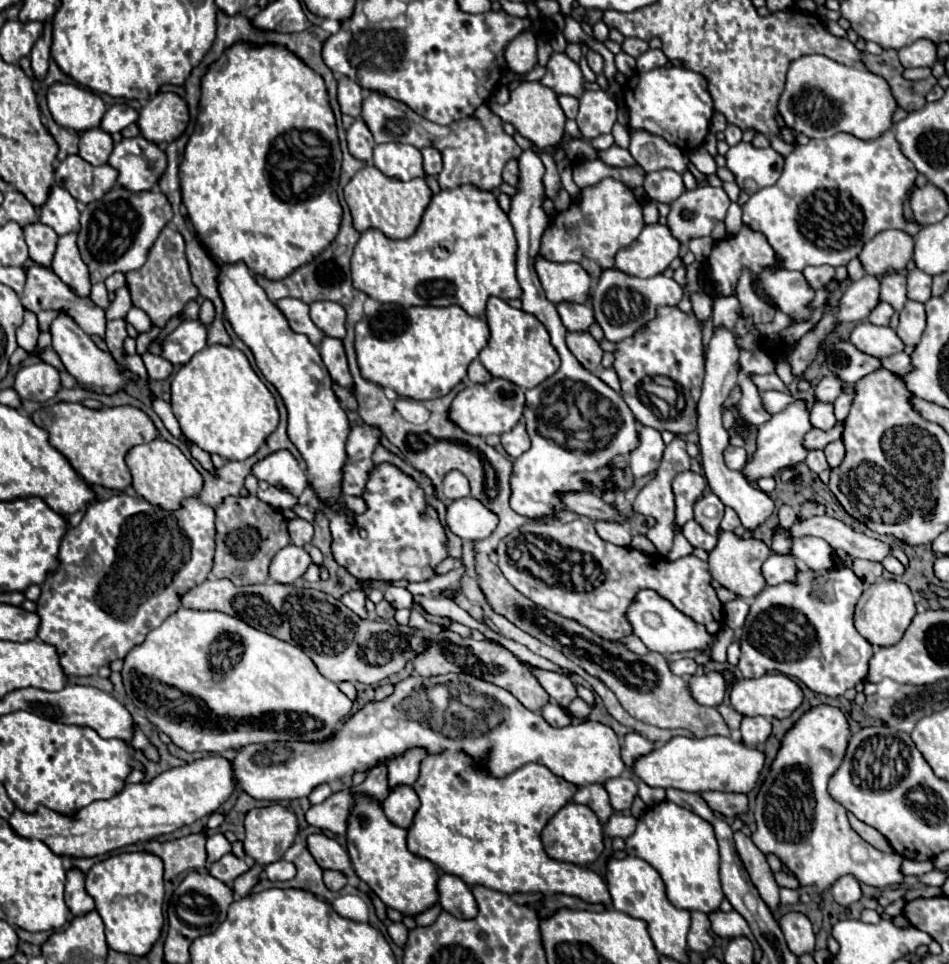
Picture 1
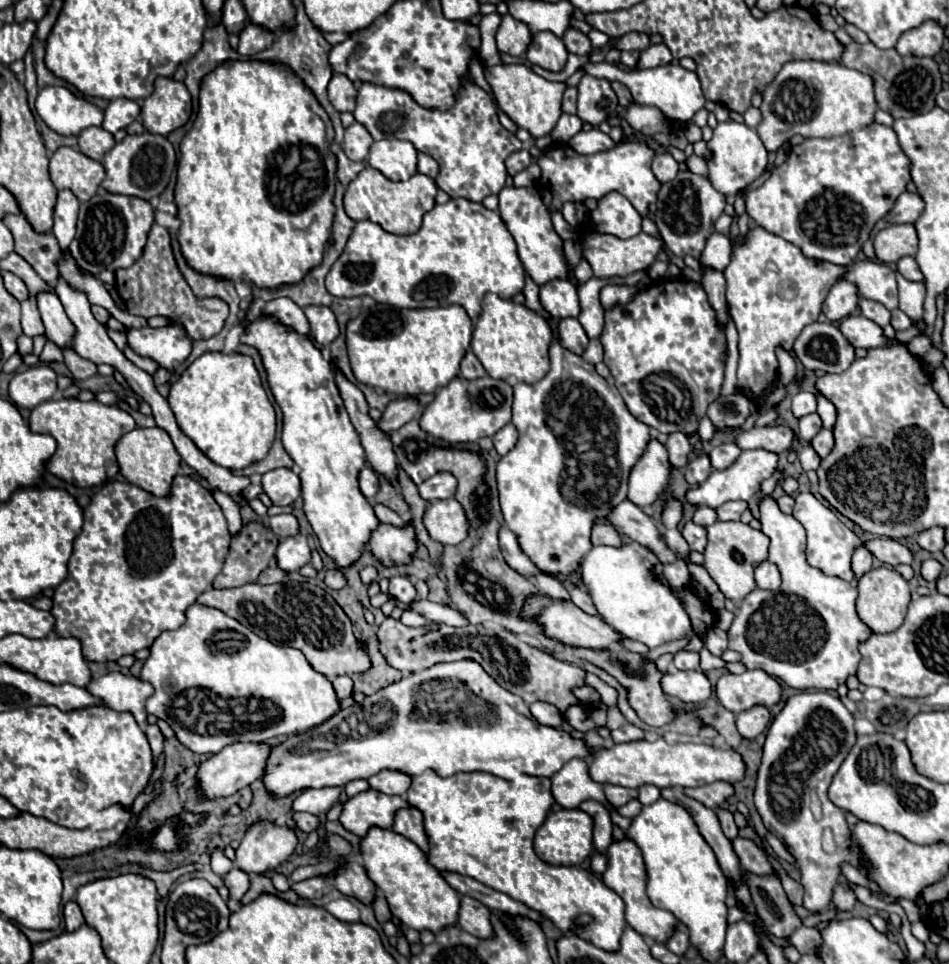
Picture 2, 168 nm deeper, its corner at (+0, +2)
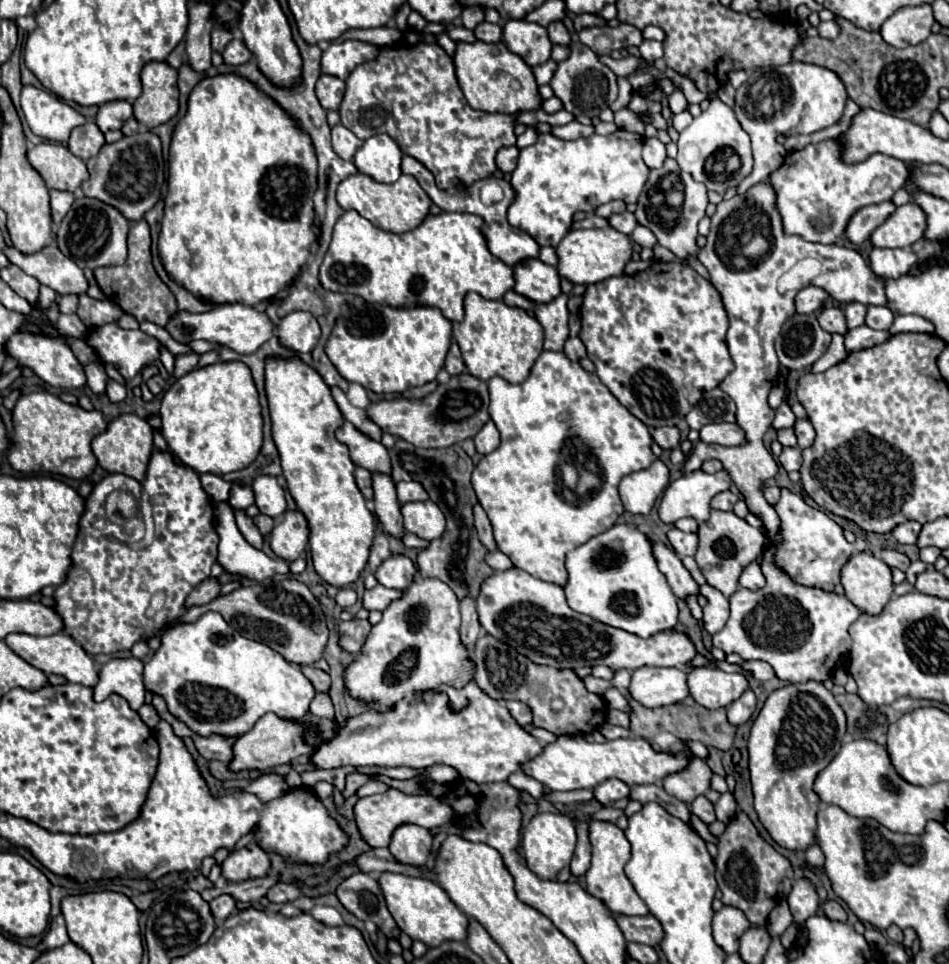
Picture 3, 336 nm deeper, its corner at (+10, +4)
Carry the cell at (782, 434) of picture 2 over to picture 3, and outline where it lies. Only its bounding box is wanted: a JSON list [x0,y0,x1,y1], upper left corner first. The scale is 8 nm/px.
[700,424,744,446]

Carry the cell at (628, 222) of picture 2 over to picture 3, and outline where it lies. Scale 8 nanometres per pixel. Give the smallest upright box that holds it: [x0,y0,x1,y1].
[608,212,636,234]

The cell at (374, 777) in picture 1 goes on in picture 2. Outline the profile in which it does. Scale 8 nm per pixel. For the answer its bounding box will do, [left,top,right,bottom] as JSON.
[340,788,408,836]

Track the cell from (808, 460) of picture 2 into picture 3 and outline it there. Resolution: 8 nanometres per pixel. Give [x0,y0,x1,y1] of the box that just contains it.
[778,448,802,470]

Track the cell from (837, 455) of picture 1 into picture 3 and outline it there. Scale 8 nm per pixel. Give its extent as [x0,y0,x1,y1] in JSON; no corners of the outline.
[794,420,816,448]

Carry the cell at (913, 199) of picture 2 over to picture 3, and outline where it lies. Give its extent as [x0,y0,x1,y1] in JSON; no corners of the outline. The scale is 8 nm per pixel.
[844,202,896,244]

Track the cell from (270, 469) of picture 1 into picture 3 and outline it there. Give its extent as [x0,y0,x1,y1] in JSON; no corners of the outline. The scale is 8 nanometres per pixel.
[252,476,286,518]

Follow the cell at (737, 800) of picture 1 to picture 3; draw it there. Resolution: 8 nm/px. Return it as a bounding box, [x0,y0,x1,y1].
[666,758,712,802]

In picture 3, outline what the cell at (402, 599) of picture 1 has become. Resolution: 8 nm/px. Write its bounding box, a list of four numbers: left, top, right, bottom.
[374,554,416,590]

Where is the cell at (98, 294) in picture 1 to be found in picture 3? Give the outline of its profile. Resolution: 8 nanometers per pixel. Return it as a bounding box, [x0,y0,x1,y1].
[50,190,74,224]

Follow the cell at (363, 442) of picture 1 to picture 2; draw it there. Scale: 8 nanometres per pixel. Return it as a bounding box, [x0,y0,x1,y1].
[376,398,420,434]

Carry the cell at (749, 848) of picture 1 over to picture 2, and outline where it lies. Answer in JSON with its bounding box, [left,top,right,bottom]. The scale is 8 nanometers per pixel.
[716,808,738,840]

